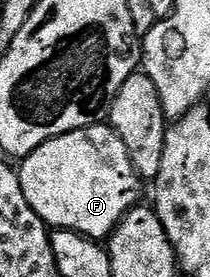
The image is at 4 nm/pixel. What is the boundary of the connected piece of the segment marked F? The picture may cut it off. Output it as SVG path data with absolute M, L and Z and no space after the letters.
M106 124L85 126L48 140L21 159L18 179L28 204L47 227L71 230L95 240L109 239L114 229L122 223L123 216L139 205L138 193L143 186L128 156L128 148L124 148L124 140L120 140L120 136L116 136L116 132Z

